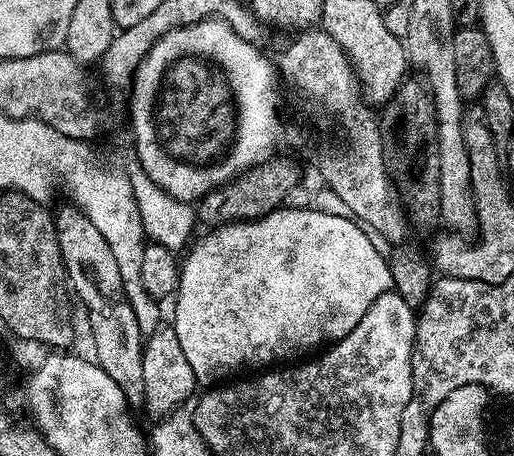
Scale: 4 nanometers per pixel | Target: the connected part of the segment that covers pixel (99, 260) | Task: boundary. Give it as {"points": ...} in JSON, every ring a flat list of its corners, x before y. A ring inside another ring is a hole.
{"points":[[65,205,66,207,62,207,59,209,59,211,55,210,53,212,54,217,54,228,56,229,56,233,58,234,58,244,60,245,60,253,62,254,62,265,66,268,66,279,68,280,69,286,72,288,74,286,74,291,76,294,78,294,78,299,80,302,82,302,82,307,84,310,86,310,86,319,88,322,90,322,90,335,92,338,94,338,94,352,92,352,93,358,96,360,99,365,104,369,104,373,108,373,108,377,112,377,112,381,116,381,116,385,120,387,122,392,124,393,124,397,126,398,127,403,130,404,131,408,138,409,141,408,144,404,144,381,142,378,144,377,144,357,142,356,142,348,144,346,144,336,142,334,142,330,140,329,140,325,136,325,136,313,132,313,132,305,128,301,128,297,126,296,126,290,124,289,124,281,120,277,120,268,116,265,116,256,113,255,112,249,108,249,108,241,104,241,104,236,100,234,100,229,96,229,96,225,92,225,92,221,88,221,88,217,83,213,82,210,80,210,79,207,75,207,73,205]]}

